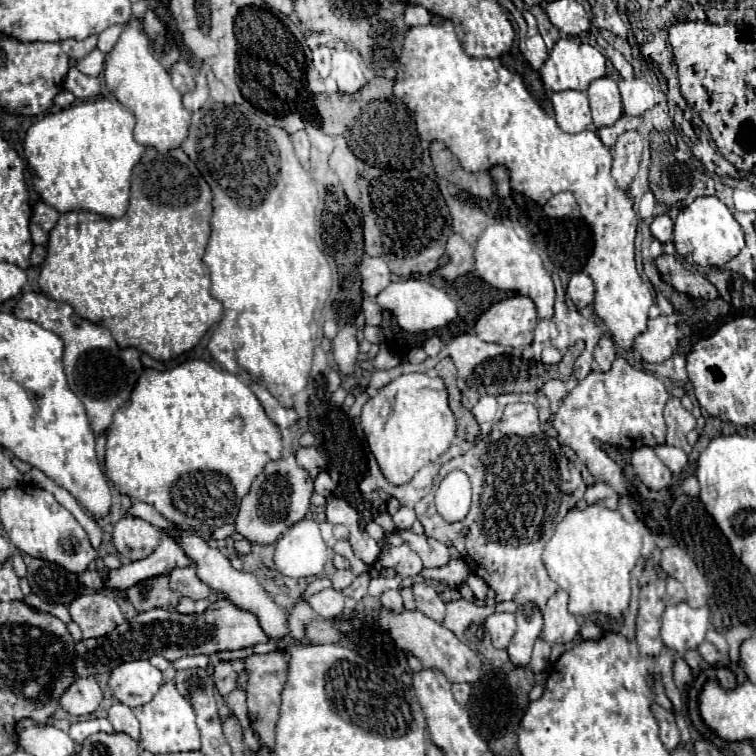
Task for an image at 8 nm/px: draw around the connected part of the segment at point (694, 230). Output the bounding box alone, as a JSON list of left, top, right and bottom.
[673,197,745,267]

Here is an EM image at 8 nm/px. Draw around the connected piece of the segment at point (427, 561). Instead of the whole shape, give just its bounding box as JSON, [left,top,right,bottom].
[397,529,449,567]

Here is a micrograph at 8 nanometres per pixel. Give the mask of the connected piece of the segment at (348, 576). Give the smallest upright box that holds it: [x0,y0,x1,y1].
[331,569,355,589]

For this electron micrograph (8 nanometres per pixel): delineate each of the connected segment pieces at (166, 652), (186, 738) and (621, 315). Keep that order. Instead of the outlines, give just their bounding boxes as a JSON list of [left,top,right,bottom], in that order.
[[71,599,269,677],[133,681,201,753],[393,19,653,351]]

